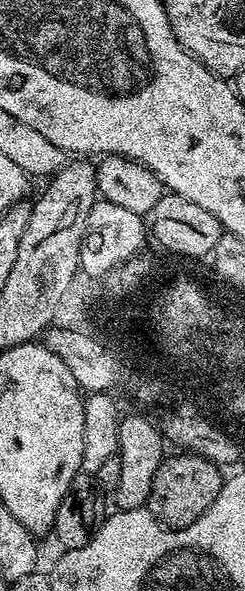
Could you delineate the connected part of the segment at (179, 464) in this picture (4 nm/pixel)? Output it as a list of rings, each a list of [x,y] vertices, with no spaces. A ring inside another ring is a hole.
[[[186,451],[178,452],[177,455],[178,457],[166,456],[159,471],[155,471],[147,508],[162,526],[186,529],[205,514],[211,503],[215,503],[223,484],[223,476],[221,477],[222,470],[207,458]]]

